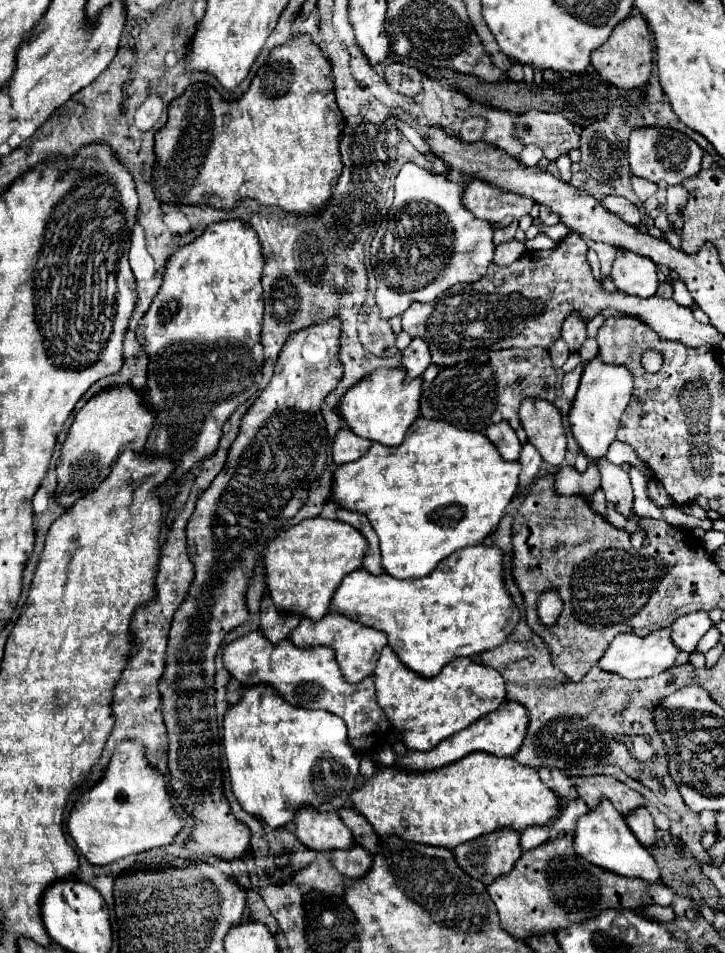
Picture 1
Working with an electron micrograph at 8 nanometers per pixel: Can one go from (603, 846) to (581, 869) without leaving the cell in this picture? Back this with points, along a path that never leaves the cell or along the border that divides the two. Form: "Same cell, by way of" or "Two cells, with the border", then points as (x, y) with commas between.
Two cells, with the border (573, 833), (573, 847), (582, 858), (596, 866), (600, 866), (600, 868), (604, 868), (604, 870), (610, 869), (610, 872), (629, 877)

